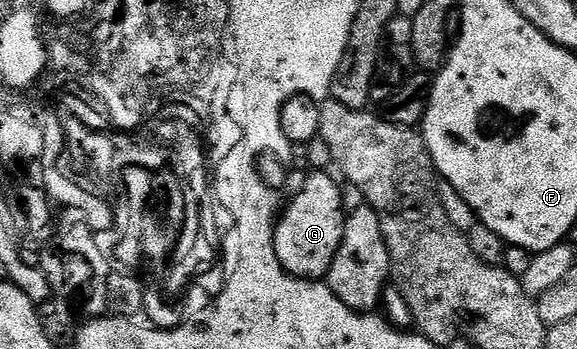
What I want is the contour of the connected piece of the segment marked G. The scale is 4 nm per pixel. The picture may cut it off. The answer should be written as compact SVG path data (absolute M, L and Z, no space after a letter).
M311 172L291 203L278 215L275 224L275 247L281 268L305 282L326 279L329 268L341 248L347 214L343 209L343 192L327 172Z

